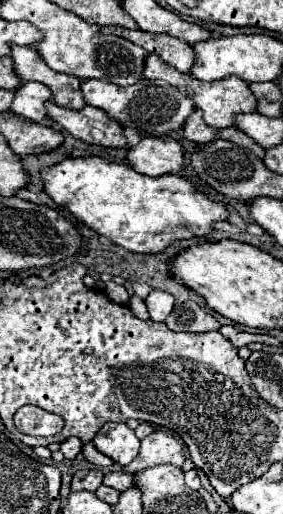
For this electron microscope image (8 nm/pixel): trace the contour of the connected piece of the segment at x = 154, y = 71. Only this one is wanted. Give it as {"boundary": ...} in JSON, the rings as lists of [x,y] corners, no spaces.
{"boundary":[[[148,54],[146,56],[146,68],[142,70],[142,76],[144,78],[160,78],[160,80],[166,80],[170,86],[178,88],[180,92],[184,92],[186,96],[190,96],[194,100],[194,106],[202,110],[202,118],[206,120],[208,126],[212,128],[228,128],[228,126],[234,126],[234,114],[238,112],[254,112],[256,110],[256,98],[254,94],[250,92],[248,88],[248,82],[244,82],[242,78],[238,76],[230,76],[230,78],[222,78],[222,80],[214,80],[214,82],[202,82],[202,80],[196,80],[194,76],[188,76],[188,74],[182,74],[178,72],[176,68],[168,66],[160,56],[156,54]]]}

